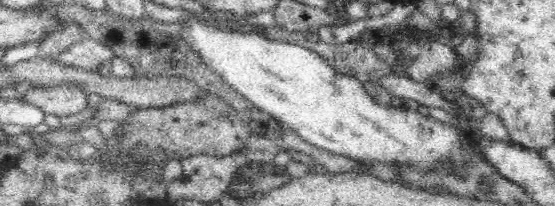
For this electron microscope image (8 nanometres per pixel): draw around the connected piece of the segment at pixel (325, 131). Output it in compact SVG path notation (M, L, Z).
M189 19L187 21L179 22L181 29L183 29L183 37L185 41L191 44L193 50L198 53L203 60L203 63L212 71L215 72L226 84L229 84L240 96L242 95L246 100L249 100L253 105L259 107L261 110L268 112L271 116L274 116L277 121L287 124L291 130L295 131L304 141L313 144L321 150L327 150L331 154L341 154L341 156L346 156L358 162L373 162L381 164L400 164L400 166L410 166L418 172L431 172L435 170L435 166L441 161L444 163L445 160L450 160L450 164L454 168L461 168L465 164L463 145L461 145L461 140L463 139L463 132L455 127L441 123L431 115L423 115L416 110L410 110L405 108L399 108L396 104L392 105L381 105L377 104L368 92L364 89L364 84L359 82L357 78L348 76L347 74L337 74L335 72L334 66L331 66L327 60L324 60L313 50L301 47L300 45L295 45L290 42L275 41L264 37L261 34L257 34L253 31L243 34L238 31L227 30L227 27L218 26L214 27L207 21L199 21L194 19Z

